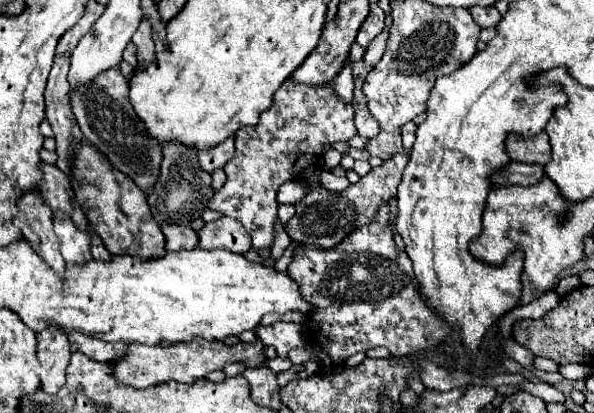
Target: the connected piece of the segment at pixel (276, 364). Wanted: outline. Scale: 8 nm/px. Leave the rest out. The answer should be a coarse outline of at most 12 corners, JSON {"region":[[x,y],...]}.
{"region":[[286,321],[258,325],[254,333],[277,356],[267,362],[276,374],[293,366],[288,351],[304,345],[304,327]]}

